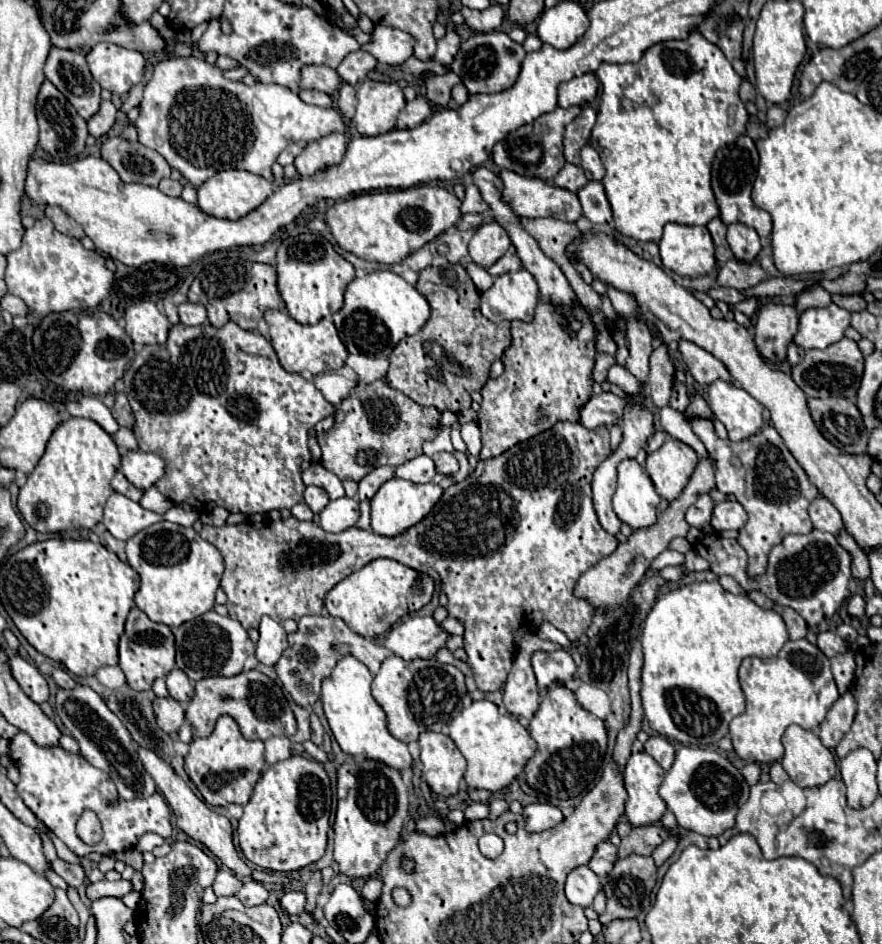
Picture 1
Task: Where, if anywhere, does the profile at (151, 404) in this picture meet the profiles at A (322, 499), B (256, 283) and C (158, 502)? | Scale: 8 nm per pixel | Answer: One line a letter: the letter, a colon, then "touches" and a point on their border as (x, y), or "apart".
A: touches (303, 492)
B: touches (234, 323)
C: touches (162, 494)

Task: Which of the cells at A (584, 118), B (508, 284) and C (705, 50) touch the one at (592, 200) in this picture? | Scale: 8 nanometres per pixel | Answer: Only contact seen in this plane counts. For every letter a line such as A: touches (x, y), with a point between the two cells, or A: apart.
A: apart
B: apart
C: touches (608, 201)

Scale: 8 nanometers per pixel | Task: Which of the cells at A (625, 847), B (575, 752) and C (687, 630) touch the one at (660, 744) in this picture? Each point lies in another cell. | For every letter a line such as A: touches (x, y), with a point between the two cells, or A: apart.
A: apart
B: apart
C: touches (662, 735)

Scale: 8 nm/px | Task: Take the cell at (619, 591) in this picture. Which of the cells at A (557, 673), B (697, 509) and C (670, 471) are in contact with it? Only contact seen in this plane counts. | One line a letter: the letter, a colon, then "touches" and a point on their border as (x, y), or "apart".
A: apart
B: touches (690, 506)
C: touches (688, 481)

